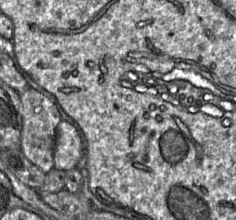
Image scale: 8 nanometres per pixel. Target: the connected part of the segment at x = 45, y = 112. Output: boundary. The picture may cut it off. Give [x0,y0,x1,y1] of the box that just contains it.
[20,87,62,172]

